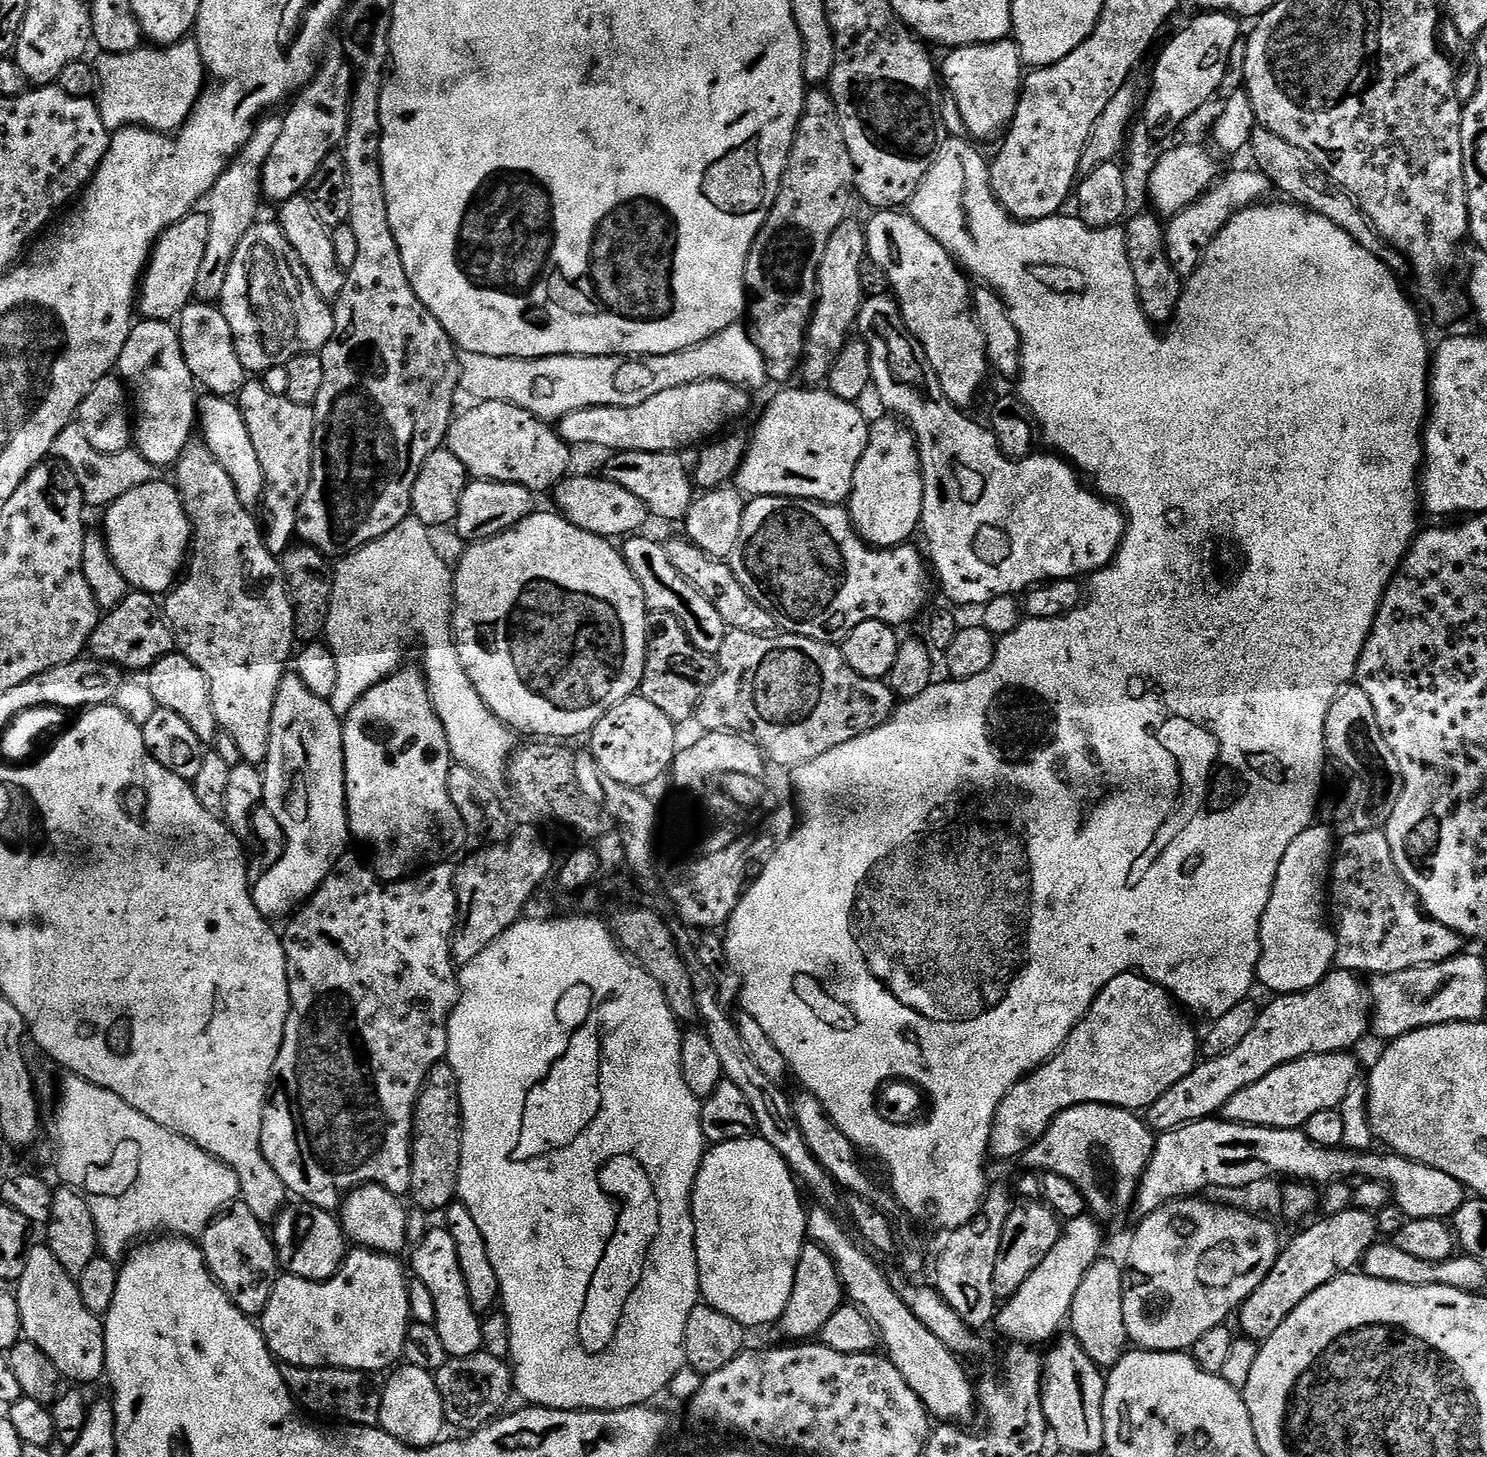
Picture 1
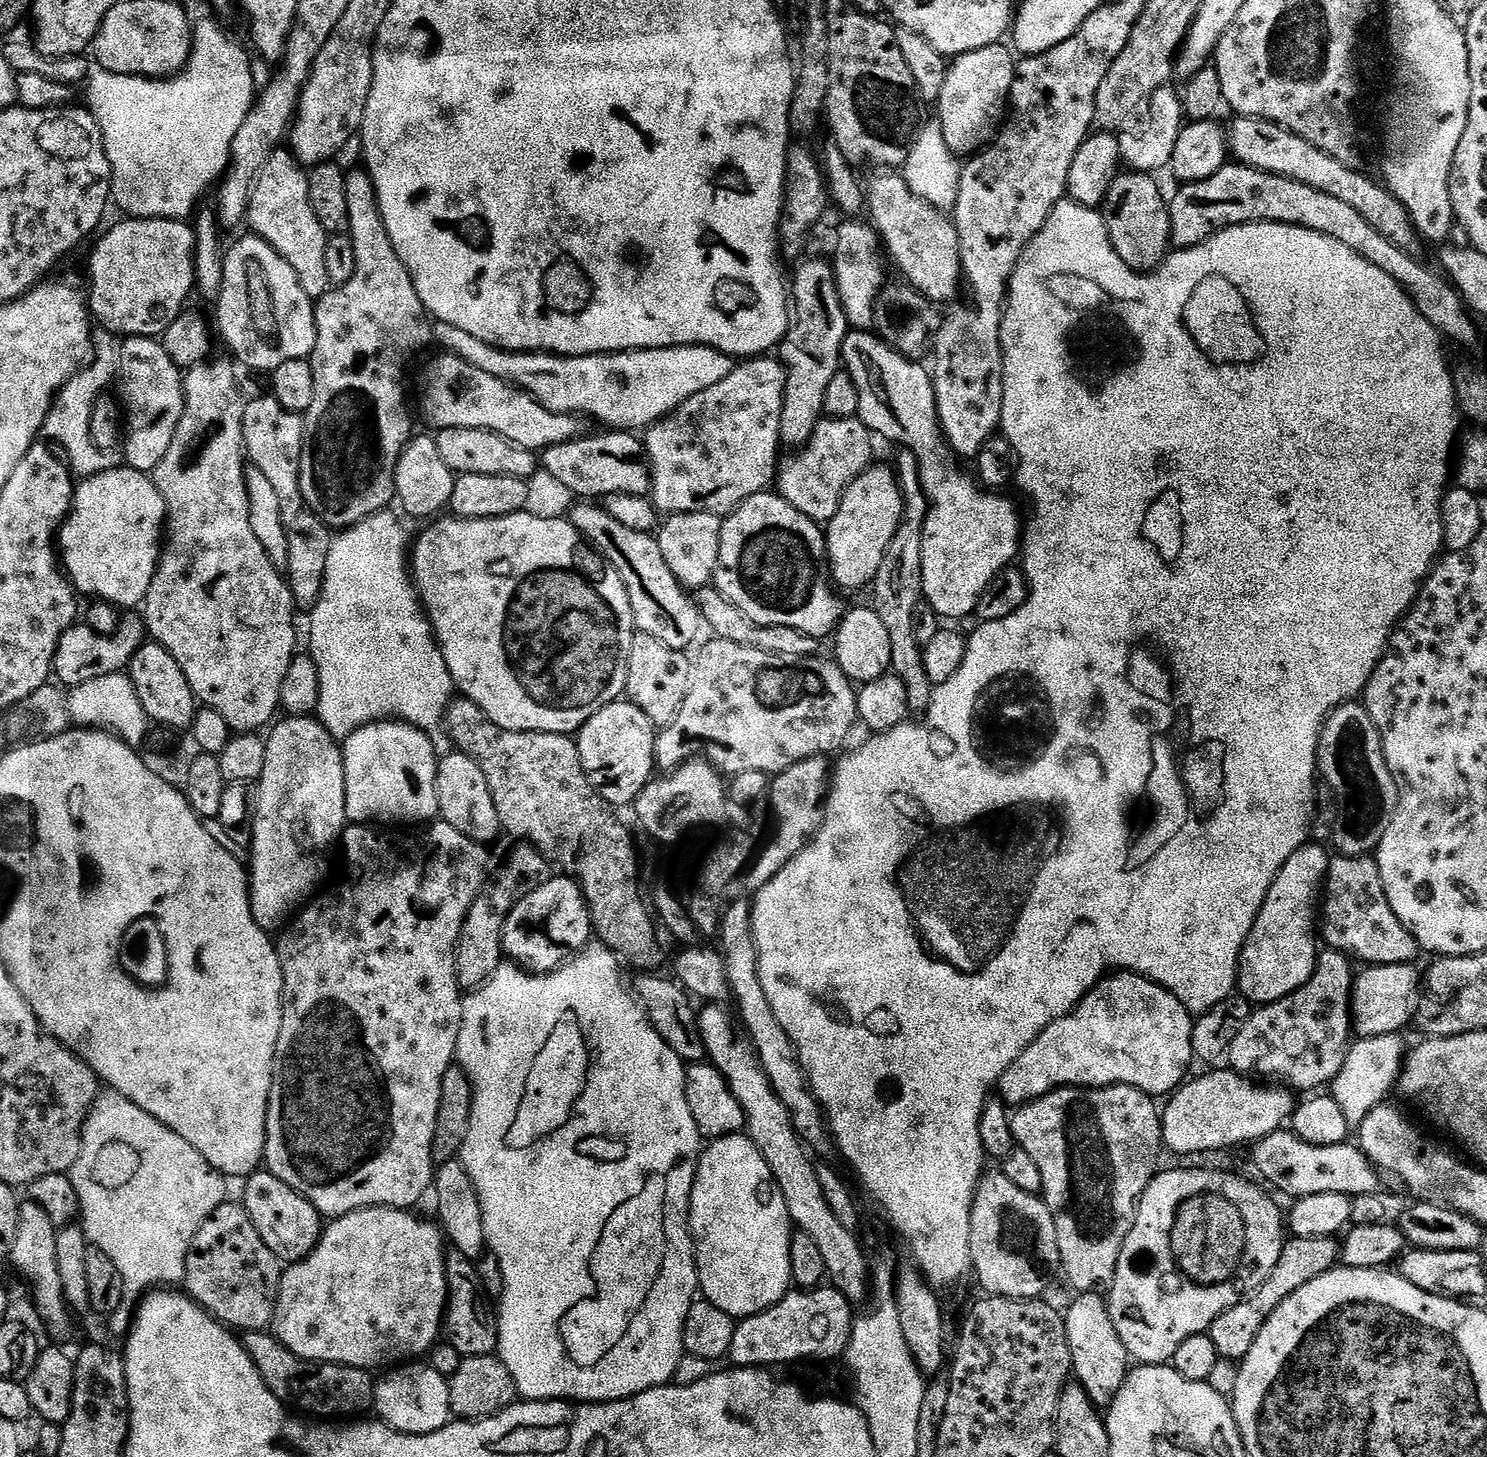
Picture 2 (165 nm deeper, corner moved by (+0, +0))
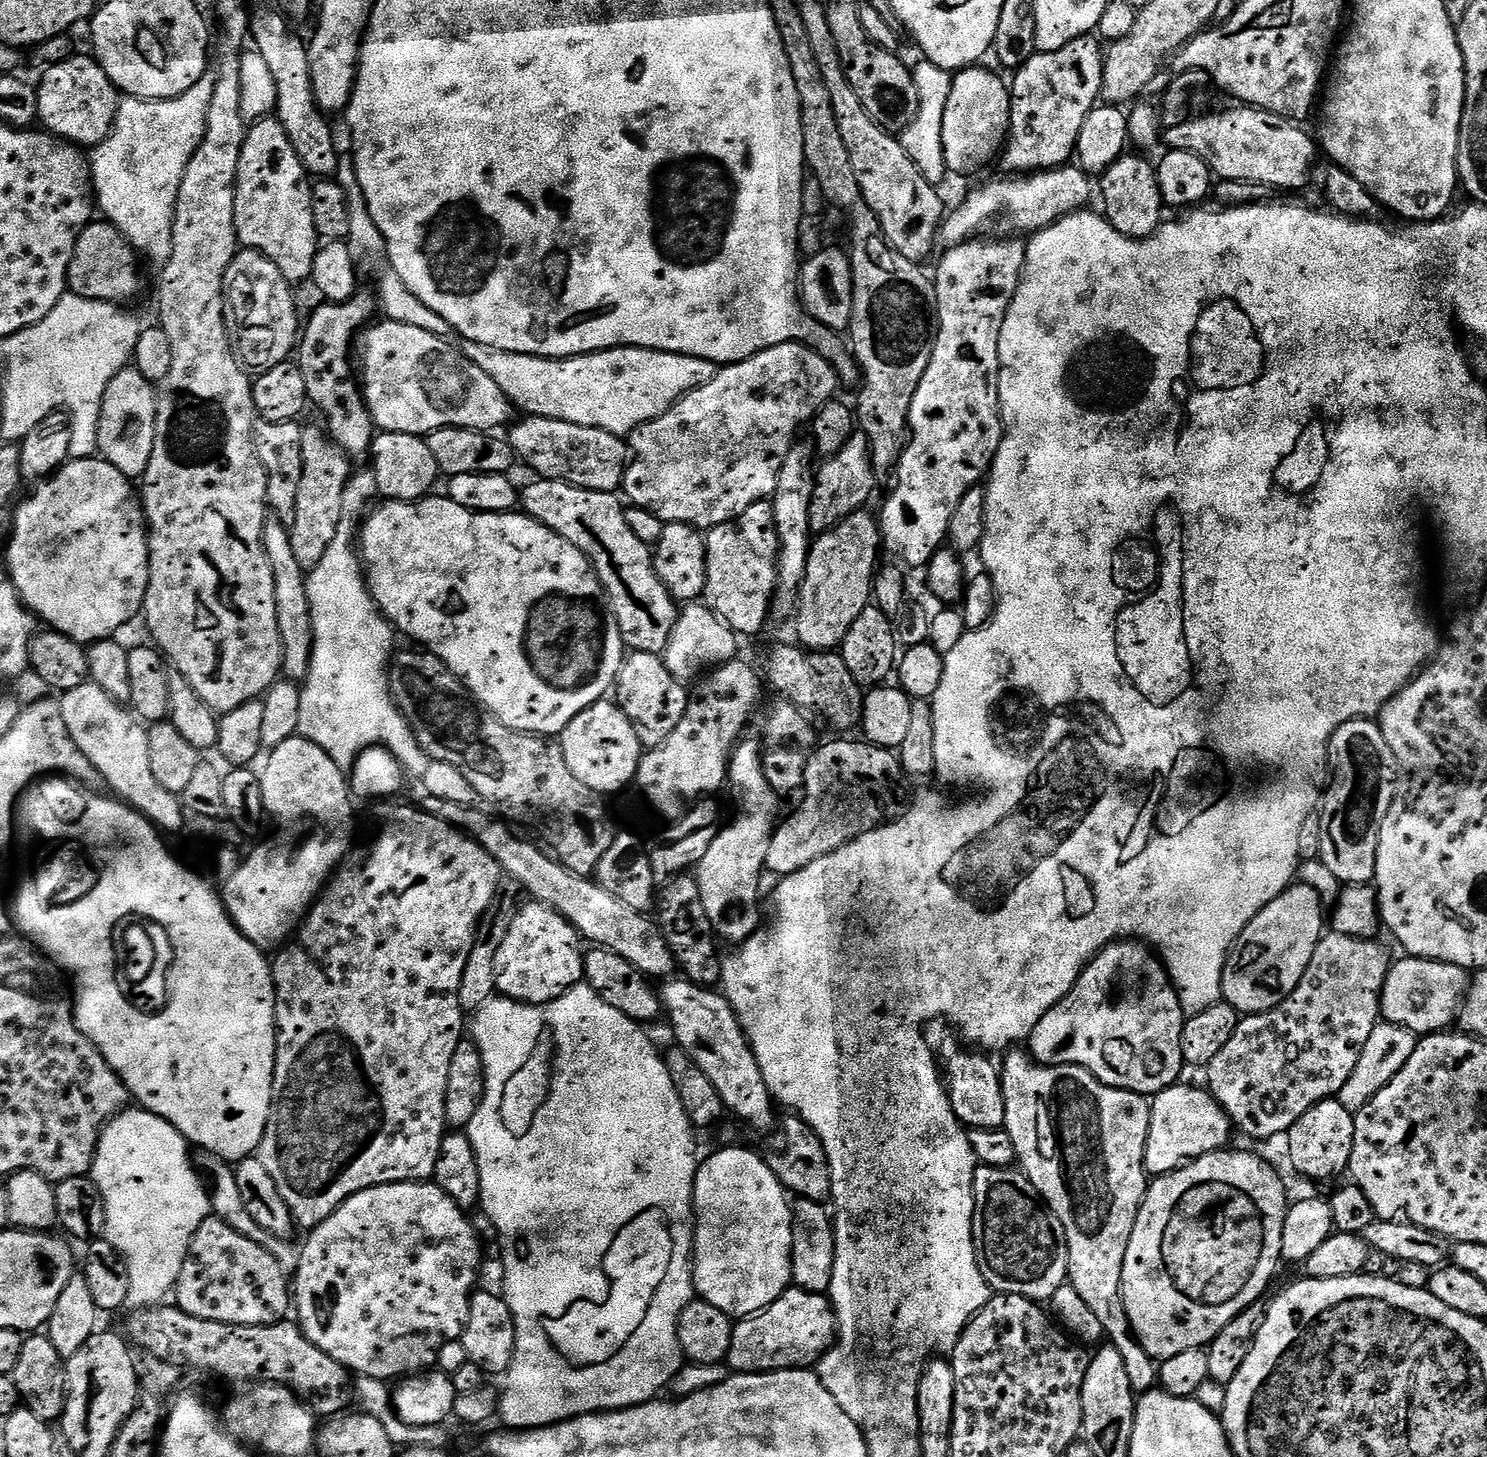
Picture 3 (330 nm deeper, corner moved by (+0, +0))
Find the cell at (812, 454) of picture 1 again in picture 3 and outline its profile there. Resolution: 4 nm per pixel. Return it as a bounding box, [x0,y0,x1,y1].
[810,434,878,533]

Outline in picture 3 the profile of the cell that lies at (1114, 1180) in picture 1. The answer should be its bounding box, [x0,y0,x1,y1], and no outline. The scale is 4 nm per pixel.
[1000,1050,1158,1394]

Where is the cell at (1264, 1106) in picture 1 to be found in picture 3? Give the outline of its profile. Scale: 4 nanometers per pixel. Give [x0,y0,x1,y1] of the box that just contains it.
[1144,1082,1234,1177]

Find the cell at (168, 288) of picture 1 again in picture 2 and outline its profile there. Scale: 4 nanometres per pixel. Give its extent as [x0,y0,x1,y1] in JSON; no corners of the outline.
[86,216,197,338]

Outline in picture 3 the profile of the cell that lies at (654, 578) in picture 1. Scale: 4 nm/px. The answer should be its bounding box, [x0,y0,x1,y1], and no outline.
[523,478,678,654]

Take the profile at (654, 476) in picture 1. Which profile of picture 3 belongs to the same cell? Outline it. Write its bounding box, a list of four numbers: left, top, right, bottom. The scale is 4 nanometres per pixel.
[506,415,630,494]

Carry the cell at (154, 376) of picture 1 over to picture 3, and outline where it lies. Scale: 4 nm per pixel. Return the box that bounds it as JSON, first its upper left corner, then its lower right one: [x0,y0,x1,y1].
[96,366,157,478]

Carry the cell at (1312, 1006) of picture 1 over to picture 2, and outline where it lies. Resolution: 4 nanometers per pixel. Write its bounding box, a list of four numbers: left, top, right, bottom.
[1352,963,1422,1037]

